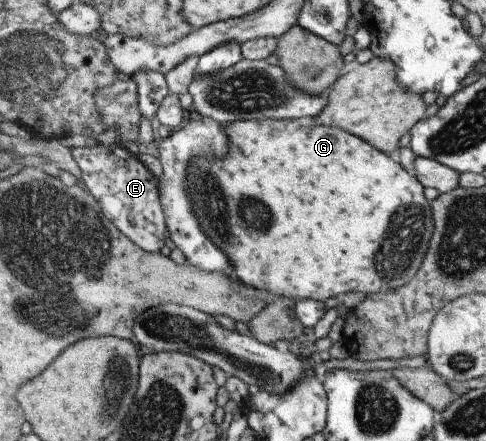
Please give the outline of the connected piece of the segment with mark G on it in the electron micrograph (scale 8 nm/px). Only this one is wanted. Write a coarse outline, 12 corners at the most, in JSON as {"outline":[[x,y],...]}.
{"outline":[[304,119],[222,125],[205,233],[279,297],[399,290],[422,184]]}

